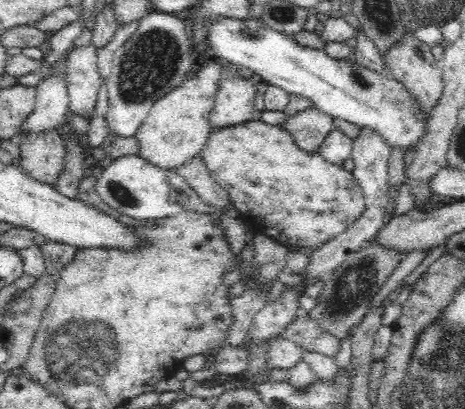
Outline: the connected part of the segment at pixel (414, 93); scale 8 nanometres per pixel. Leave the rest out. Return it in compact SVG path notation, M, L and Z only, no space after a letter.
M407 33L404 40L396 48L392 48L383 59L386 59L386 62L384 62L385 71L389 76L404 85L411 98L416 101L418 109L428 119L433 113L436 104L442 98L444 90L443 67L434 57L430 45L418 41L418 39L411 37L410 33Z

